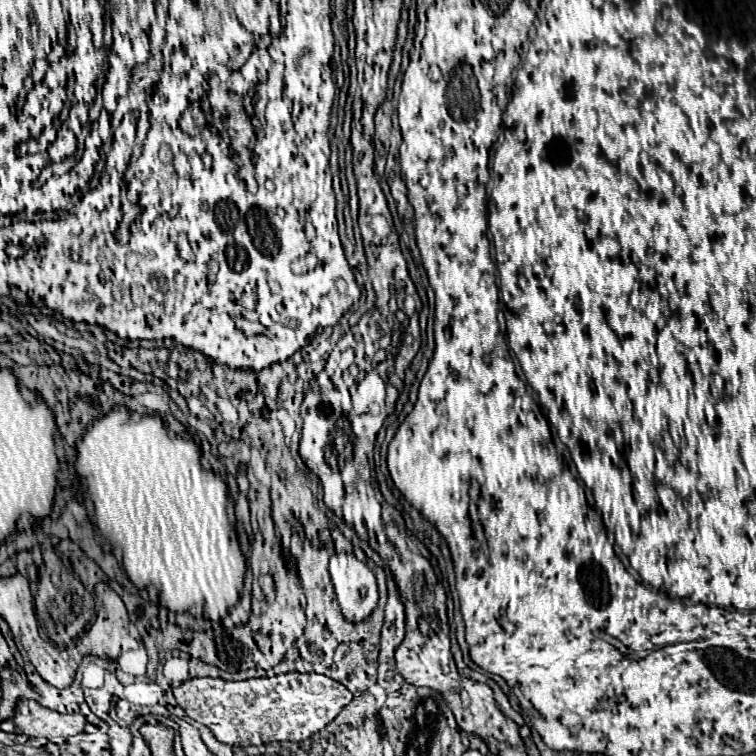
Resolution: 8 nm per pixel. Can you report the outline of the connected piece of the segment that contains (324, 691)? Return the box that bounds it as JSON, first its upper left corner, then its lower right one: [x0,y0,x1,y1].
[174,672,352,746]

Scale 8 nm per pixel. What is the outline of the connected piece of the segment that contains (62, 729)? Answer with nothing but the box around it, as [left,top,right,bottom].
[14,700,86,740]

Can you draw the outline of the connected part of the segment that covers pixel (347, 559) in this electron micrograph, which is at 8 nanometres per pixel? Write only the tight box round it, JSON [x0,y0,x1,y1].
[330,554,378,622]

